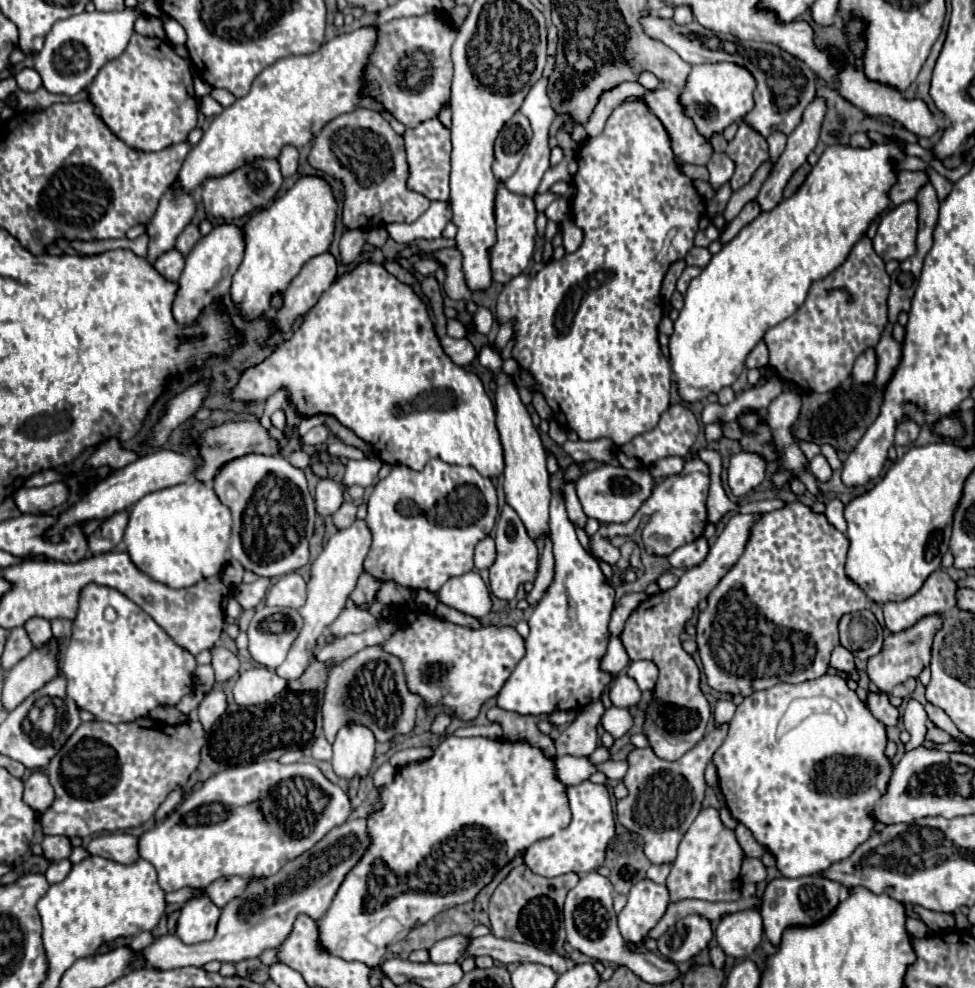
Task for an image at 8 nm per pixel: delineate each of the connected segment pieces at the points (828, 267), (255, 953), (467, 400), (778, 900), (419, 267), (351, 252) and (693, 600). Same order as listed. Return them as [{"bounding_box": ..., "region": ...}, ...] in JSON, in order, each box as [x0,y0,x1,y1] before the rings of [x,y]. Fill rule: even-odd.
[{"bounding_box":[668,144,904,404],"region":[[[842,144],[826,148],[794,196],[782,200],[772,212],[762,212],[744,226],[712,256],[700,276],[690,282],[684,294],[684,308],[668,338],[668,362],[684,402],[694,404],[712,392],[720,392],[724,386],[732,386],[744,368],[748,352],[764,338],[764,332],[792,316],[806,300],[810,284],[828,276],[846,260],[852,246],[866,234],[870,222],[890,204],[888,190],[892,188],[892,182],[896,182],[896,170],[890,164],[890,158],[904,158],[900,144],[874,144],[868,150]]]},{"bounding_box":[144,818,370,970],"region":[[[368,818],[348,820],[332,828],[314,848],[286,862],[278,874],[250,880],[246,890],[222,908],[220,926],[210,942],[186,946],[178,936],[168,934],[156,938],[154,944],[144,948],[144,958],[148,962],[146,966],[172,970],[182,966],[204,966],[210,960],[218,962],[256,960],[264,950],[278,948],[290,936],[298,914],[306,914],[318,922],[330,908],[346,874],[360,862],[360,858],[370,846],[366,822]]]},{"bounding_box":[234,262,504,478],"region":[[[364,262],[360,264],[356,270],[346,272],[344,276],[338,278],[338,282],[334,282],[320,298],[320,302],[306,314],[302,326],[294,332],[294,336],[290,340],[286,340],[270,358],[266,358],[260,366],[256,368],[248,368],[242,372],[242,378],[234,390],[234,398],[238,400],[264,400],[270,398],[278,388],[288,388],[292,394],[292,402],[298,408],[300,416],[314,416],[314,414],[332,414],[336,416],[344,426],[348,426],[350,430],[354,430],[362,440],[370,442],[374,446],[376,456],[382,462],[388,464],[406,464],[414,470],[420,470],[428,460],[432,458],[440,458],[446,464],[458,464],[458,466],[474,466],[482,476],[486,478],[496,478],[504,472],[504,452],[502,452],[502,444],[500,444],[500,436],[498,436],[498,428],[496,428],[496,412],[494,406],[490,402],[490,398],[484,392],[484,386],[480,382],[480,378],[460,366],[456,366],[446,352],[442,350],[438,336],[434,332],[432,320],[426,312],[424,302],[414,294],[414,290],[408,284],[402,284],[396,276],[392,276],[390,272],[386,272],[384,266],[378,266],[374,262]]]},{"bounding_box":[762,876,842,946],"region":[[[802,876],[802,878],[776,878],[768,884],[764,892],[764,904],[762,904],[762,920],[764,920],[764,932],[768,940],[778,946],[782,940],[782,932],[792,926],[816,926],[822,920],[826,920],[842,898],[842,886],[838,882],[828,882],[828,878],[820,876]]]},{"bounding_box":[414,260,438,276],"region":[[[418,260],[416,264],[414,264],[414,272],[416,274],[424,274],[424,276],[428,276],[428,274],[434,274],[434,270],[438,268],[438,264],[434,262],[434,260]]]},{"bounding_box":[339,229,366,264],"region":[[[346,229],[341,237],[339,249],[344,264],[354,262],[365,244],[366,233],[358,229]]]},{"bounding_box":[620,514,760,760],"region":[[[760,514],[732,516],[726,522],[722,534],[716,538],[714,546],[710,546],[710,552],[702,564],[686,570],[674,588],[658,592],[644,600],[626,620],[620,638],[630,660],[652,660],[660,670],[660,678],[654,690],[654,698],[660,706],[654,706],[652,700],[650,708],[646,708],[644,734],[648,736],[654,754],[664,760],[678,760],[690,748],[694,748],[702,740],[706,724],[710,720],[710,706],[700,690],[700,670],[692,656],[684,652],[680,644],[680,634],[684,630],[684,624],[690,620],[694,606],[698,606],[702,598],[708,598],[708,594],[726,576],[726,572],[738,562],[750,538],[750,530],[758,518]]]}]

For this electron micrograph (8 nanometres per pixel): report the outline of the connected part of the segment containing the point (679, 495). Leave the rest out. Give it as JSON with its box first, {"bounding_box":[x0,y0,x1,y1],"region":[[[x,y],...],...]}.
{"bounding_box":[590,458,710,556],"region":[[[700,458],[686,460],[684,470],[680,474],[668,476],[660,484],[656,484],[656,492],[650,494],[650,498],[640,506],[640,510],[634,514],[632,520],[628,520],[626,524],[600,524],[598,532],[590,536],[592,556],[594,556],[596,540],[610,540],[614,536],[632,536],[644,516],[650,516],[644,528],[644,538],[646,538],[646,550],[652,556],[670,556],[676,548],[700,538],[708,522],[706,520],[706,498],[708,498],[708,486],[710,486],[708,474],[710,470]]]}

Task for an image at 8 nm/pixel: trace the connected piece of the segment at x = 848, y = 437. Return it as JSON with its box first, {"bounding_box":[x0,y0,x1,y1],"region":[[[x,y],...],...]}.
{"bounding_box":[794,382,886,452],"region":[[[846,382],[840,388],[826,394],[816,394],[816,392],[802,394],[802,412],[794,426],[796,438],[800,442],[810,440],[816,444],[832,444],[842,452],[850,452],[864,436],[868,426],[878,418],[880,406],[884,402],[884,390],[886,386],[882,386],[878,392],[872,382],[870,384]]]}

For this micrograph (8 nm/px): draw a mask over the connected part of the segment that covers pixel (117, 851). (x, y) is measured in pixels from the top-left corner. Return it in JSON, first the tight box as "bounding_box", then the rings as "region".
{"bounding_box":[86,832,138,864],"region":[[[122,832],[102,834],[98,838],[92,838],[88,842],[86,850],[88,850],[88,854],[110,858],[110,860],[120,862],[120,864],[128,864],[128,862],[138,860],[138,854],[136,854],[136,836],[122,834]]]}

